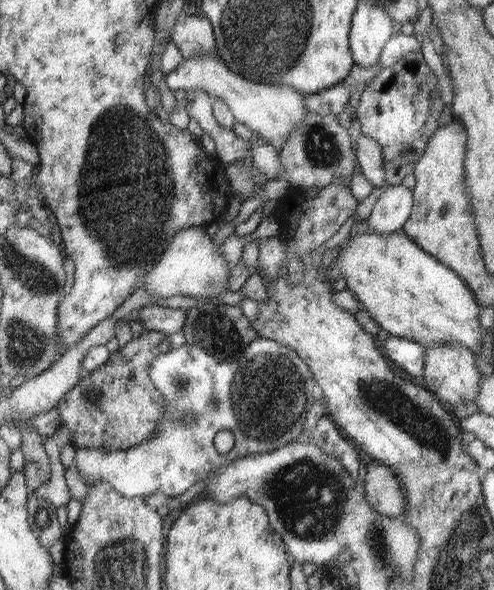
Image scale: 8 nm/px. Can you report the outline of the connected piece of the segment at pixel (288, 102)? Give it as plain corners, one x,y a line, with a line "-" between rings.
218,54
193,55
166,74
164,79
172,91
203,90
213,99
223,100
237,122
245,124
253,133
261,135
260,143
273,145
279,154
283,149
283,143
291,137
291,129
295,129
303,121
303,117
309,113
305,95
294,87
268,85
246,79
225,65

